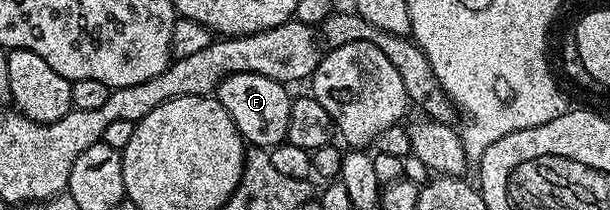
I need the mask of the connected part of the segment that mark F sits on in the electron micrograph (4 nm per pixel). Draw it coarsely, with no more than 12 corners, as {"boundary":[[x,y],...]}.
{"boundary":[[227,76],[215,91],[249,146],[287,136],[291,94],[267,76]]}

